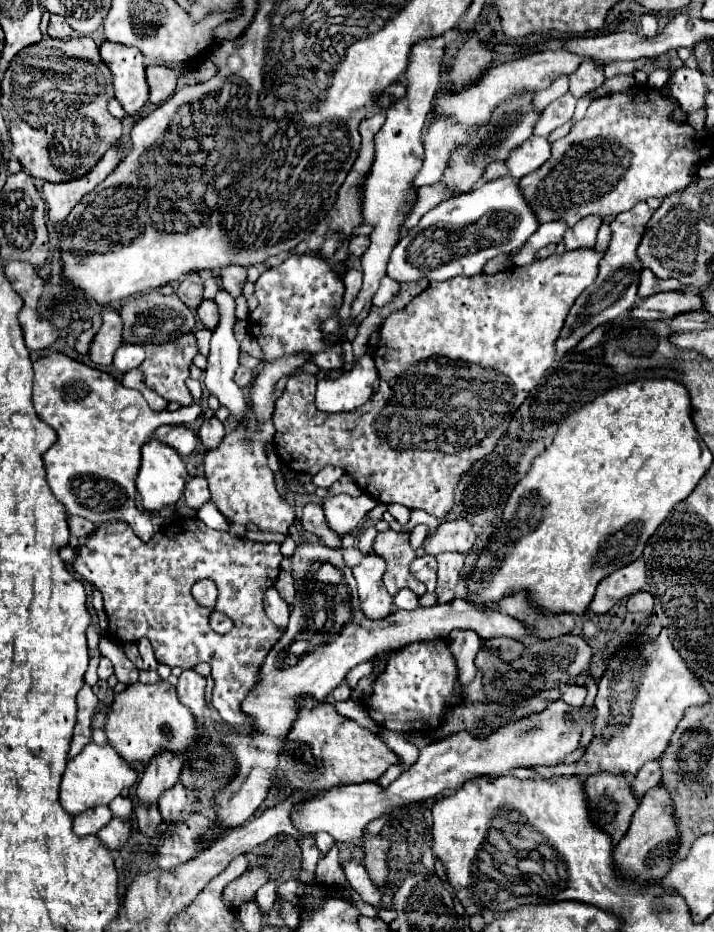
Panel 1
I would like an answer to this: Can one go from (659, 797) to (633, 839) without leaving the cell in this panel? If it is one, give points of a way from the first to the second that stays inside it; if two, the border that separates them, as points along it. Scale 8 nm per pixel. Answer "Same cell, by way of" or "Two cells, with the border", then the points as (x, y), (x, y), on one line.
Same cell, by way of (646, 816)

